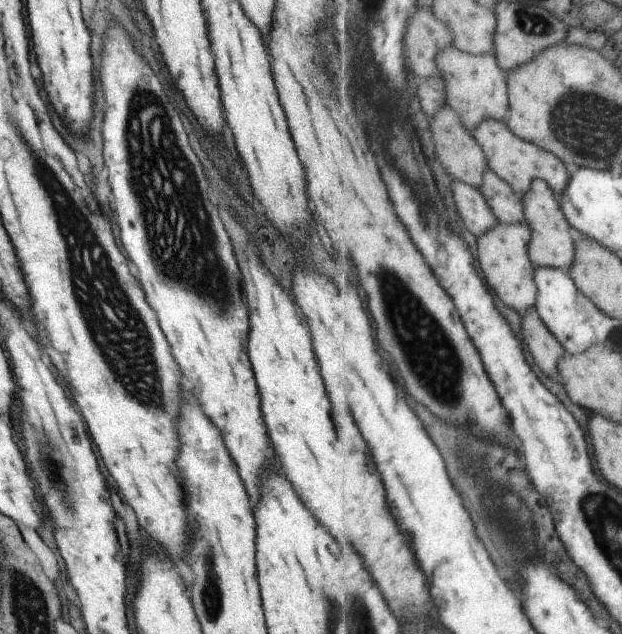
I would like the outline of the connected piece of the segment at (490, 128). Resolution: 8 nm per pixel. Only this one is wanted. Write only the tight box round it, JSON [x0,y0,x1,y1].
[471,117,571,197]

